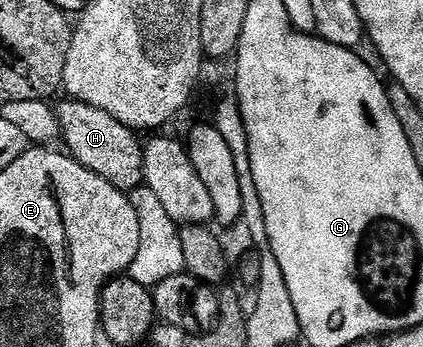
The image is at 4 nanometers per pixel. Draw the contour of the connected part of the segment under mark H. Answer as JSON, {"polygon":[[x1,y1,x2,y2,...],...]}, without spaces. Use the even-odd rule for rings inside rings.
{"polygon":[[67,98,66,103,57,104,58,120,62,130,60,139,71,159,75,159,84,169,92,169,104,181,116,185,124,192,135,191,144,183,144,146,143,140,131,129,125,127,112,113,84,105,80,101]]}

